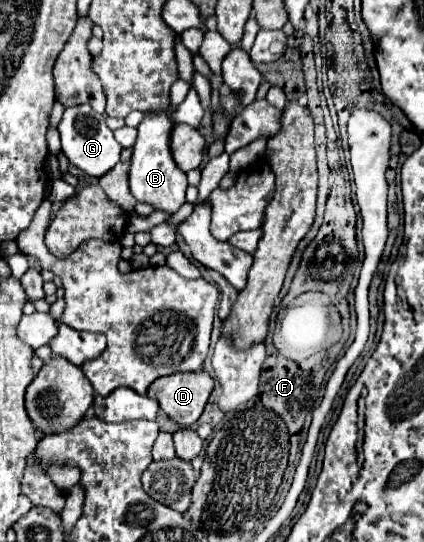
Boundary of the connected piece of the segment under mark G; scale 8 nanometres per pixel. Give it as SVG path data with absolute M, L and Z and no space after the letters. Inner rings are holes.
M77 105L65 109L63 119L59 123L59 133L61 133L61 147L67 159L81 171L85 171L89 177L103 177L109 169L113 169L119 163L119 153L123 147L115 141L113 131L105 125L103 115L95 113L89 105Z

